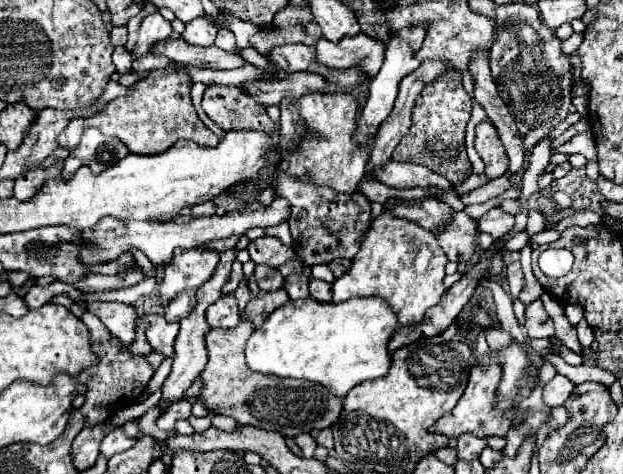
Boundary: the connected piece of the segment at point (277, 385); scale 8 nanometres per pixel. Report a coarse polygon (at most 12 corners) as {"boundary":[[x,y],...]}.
{"boundary":[[249,320],[213,328],[201,400],[283,436],[335,424],[343,400],[251,372]]}

